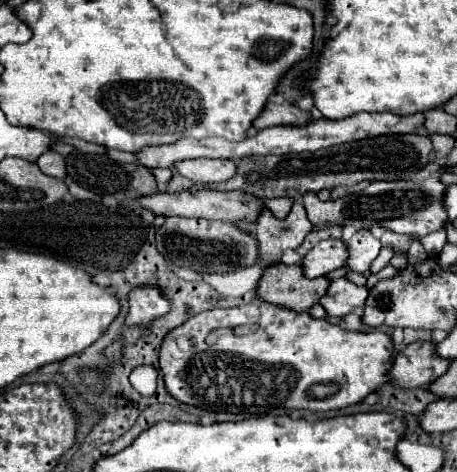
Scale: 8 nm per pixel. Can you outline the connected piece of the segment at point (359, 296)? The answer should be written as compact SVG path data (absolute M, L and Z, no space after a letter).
M339 278L331 282L327 294L321 298L319 304L325 306L329 316L343 318L351 312L361 312L367 296L369 296L369 290L365 286L357 286L347 278Z

